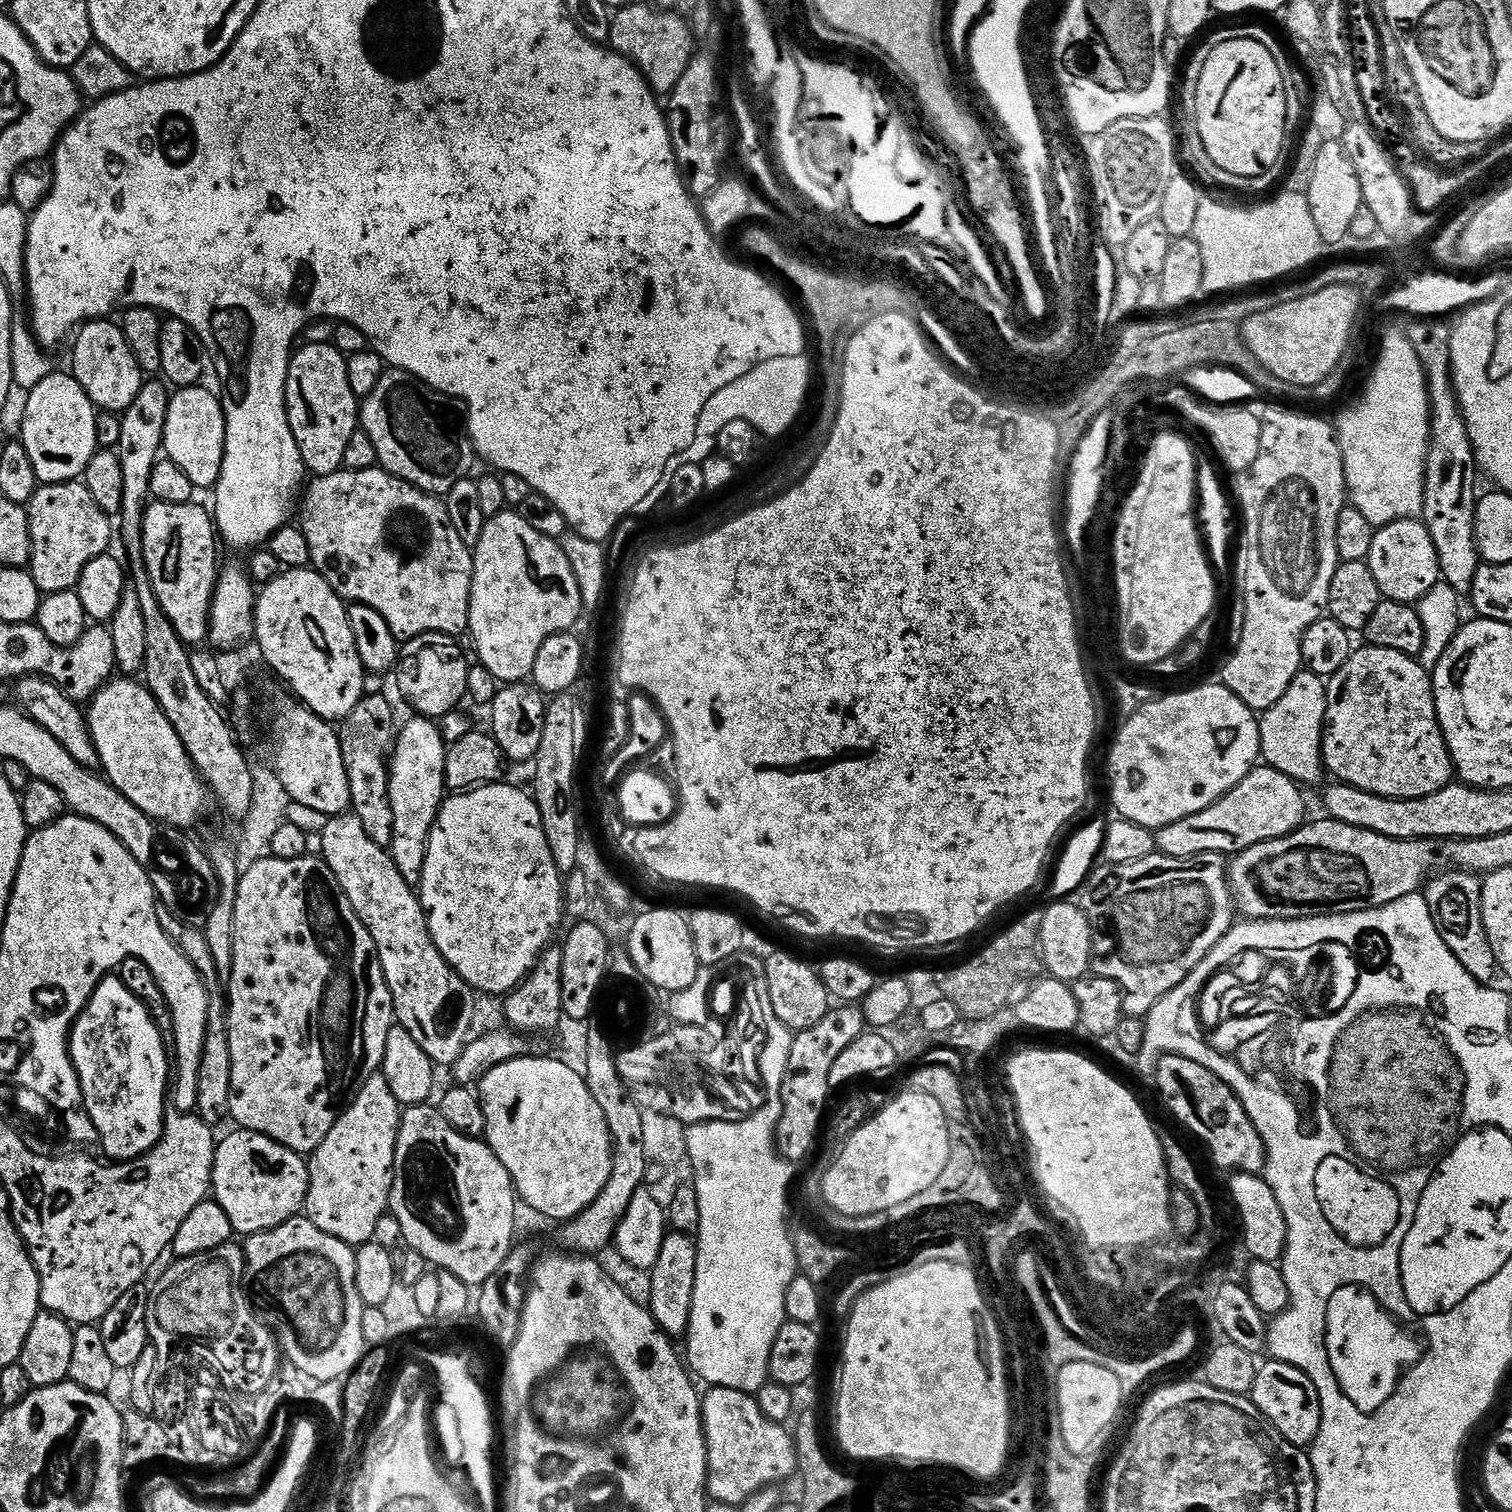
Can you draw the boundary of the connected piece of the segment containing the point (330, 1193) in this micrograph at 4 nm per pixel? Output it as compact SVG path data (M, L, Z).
M382 1074L370 1077L352 1103L341 1112L322 1146L310 1154L308 1197L303 1215L318 1230L342 1242L359 1246L377 1239L380 1219L389 1211L396 1139L402 1105L390 1094L390 1082Z

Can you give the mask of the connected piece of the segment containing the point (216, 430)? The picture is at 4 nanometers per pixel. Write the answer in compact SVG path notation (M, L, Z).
M202 387L179 389L169 399L163 451L167 459L173 460L186 473L186 478L190 478L196 489L212 490L215 489L222 474L226 446L226 418L221 397Z

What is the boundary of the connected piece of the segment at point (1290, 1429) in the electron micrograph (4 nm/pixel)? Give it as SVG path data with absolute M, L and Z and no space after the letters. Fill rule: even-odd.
M1269 1359L1267 1363L1261 1363L1256 1369L1250 1398L1254 1406L1262 1410L1262 1414L1271 1422L1274 1430L1282 1434L1282 1438L1286 1438L1286 1442L1290 1442L1296 1448L1307 1449L1316 1441L1322 1422L1318 1390L1314 1390L1314 1382L1310 1382L1310 1378L1302 1374L1302 1370L1274 1359Z

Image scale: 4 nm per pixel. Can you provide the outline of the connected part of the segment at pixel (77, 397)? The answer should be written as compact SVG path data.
M53 370L46 378L42 378L42 382L38 382L38 386L34 386L27 393L28 401L24 404L24 425L20 428L19 439L26 454L30 454L30 462L34 462L36 479L40 484L67 484L79 481L90 458L98 450L94 434L98 409L86 394L86 390L82 390L75 376L64 372Z

